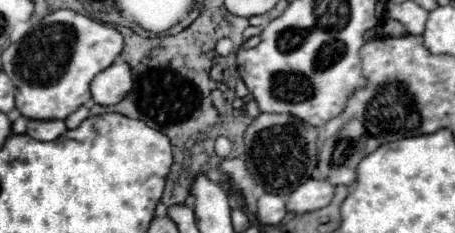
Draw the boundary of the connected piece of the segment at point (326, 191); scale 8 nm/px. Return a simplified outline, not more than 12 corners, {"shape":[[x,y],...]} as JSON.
{"shape":[[307,180],[287,198],[291,214],[325,208],[335,188]]}

